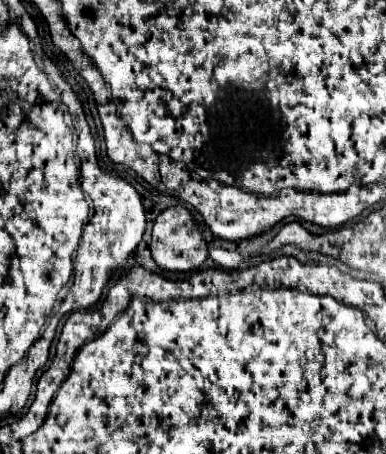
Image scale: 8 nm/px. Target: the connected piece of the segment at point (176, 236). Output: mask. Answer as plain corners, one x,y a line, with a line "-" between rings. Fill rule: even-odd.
170,206
166,210
162,210
158,214
158,218
154,220
154,230
152,230
152,258
156,260
156,264
164,270
172,270
172,272
188,272
188,270
196,270
200,268
206,258
208,258
208,244
202,236
200,226
194,222
192,214
182,206

